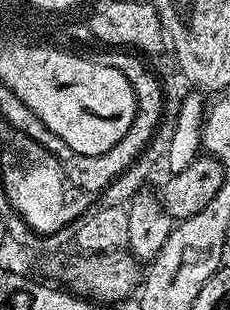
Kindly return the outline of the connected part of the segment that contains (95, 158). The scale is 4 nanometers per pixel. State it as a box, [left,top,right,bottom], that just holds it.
[63,51,163,195]

